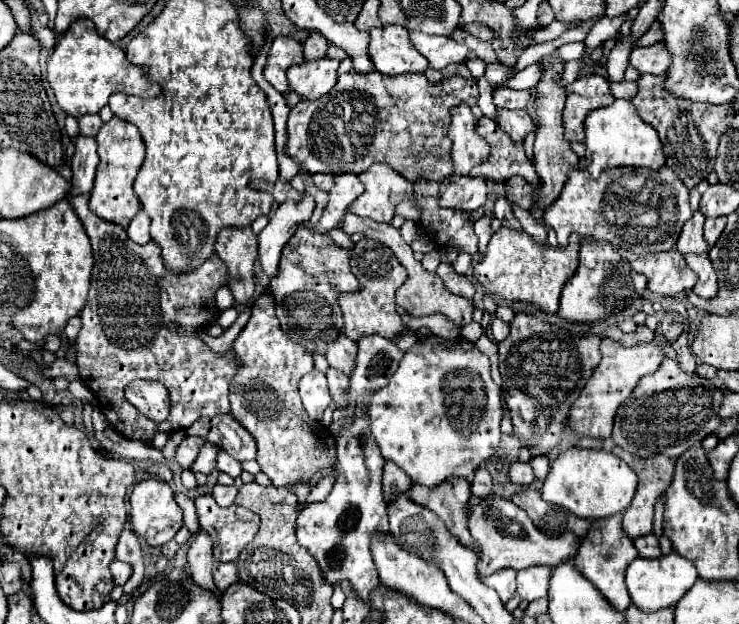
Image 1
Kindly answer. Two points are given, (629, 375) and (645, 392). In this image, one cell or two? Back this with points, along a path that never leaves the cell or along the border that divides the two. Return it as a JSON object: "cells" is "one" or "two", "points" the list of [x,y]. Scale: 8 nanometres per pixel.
{"cells":"two","points":[[610,439],[619,406],[632,397],[637,384],[646,375],[654,374],[666,358]]}

